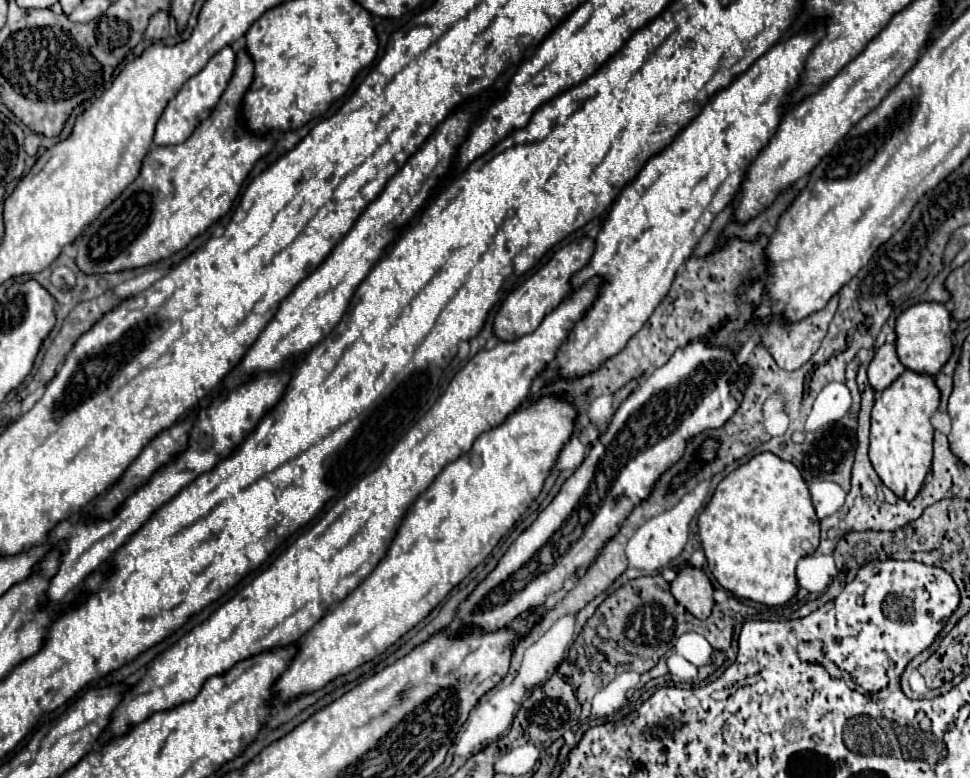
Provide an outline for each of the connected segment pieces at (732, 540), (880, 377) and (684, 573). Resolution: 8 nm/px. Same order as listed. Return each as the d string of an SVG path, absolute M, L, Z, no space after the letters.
M762 452L732 470L698 516L698 536L718 584L738 598L766 606L788 602L796 590L796 562L818 548L820 522L796 466Z
M884 344L876 350L876 354L868 366L868 382L876 392L882 392L902 372L904 372L904 366L900 366L900 360L896 358L894 344Z
M694 566L682 568L676 580L670 584L670 592L676 598L676 602L682 604L698 620L706 620L710 616L714 606L714 590L708 576L702 570Z

